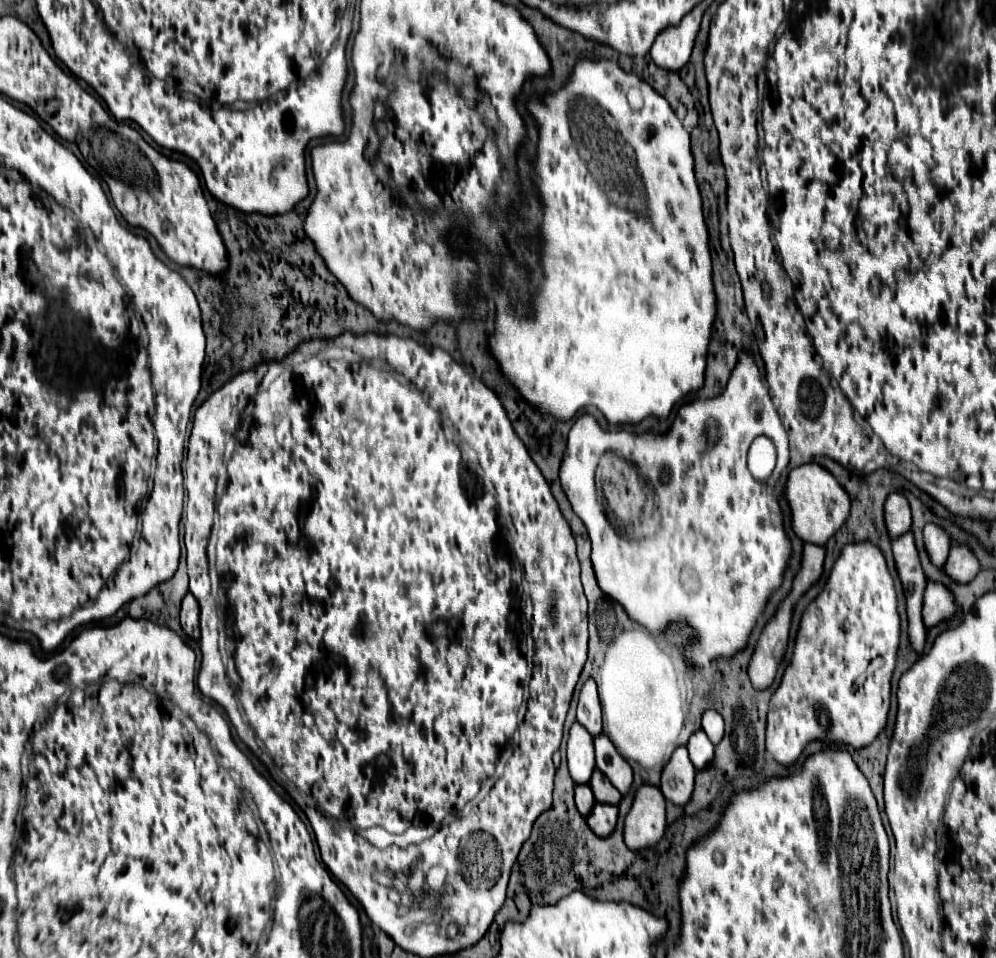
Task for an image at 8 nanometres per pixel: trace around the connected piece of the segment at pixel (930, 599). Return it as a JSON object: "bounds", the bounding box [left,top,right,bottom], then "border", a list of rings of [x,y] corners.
{"bounds":[923,583,955,627],"border":[[[927,583],[927,591],[923,593],[923,623],[925,627],[933,627],[939,621],[951,619],[955,613],[955,601],[947,587],[941,583]]]}

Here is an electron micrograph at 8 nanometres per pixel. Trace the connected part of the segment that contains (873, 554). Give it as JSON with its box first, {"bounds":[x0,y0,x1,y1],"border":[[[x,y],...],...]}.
{"bounds":[765,541,901,763],"border":[[[869,541],[845,545],[825,581],[823,591],[805,607],[801,615],[791,663],[783,671],[781,683],[769,701],[765,747],[777,763],[795,763],[805,745],[813,739],[823,739],[827,745],[847,743],[859,749],[869,745],[879,735],[887,723],[899,631],[901,625],[895,587],[883,553]]]}

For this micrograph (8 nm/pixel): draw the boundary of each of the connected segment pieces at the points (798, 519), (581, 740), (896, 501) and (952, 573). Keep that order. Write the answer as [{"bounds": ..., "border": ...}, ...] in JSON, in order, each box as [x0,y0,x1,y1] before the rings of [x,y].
[{"bounds":[783,463,849,545],"border":[[[807,463],[797,469],[791,469],[783,495],[791,509],[791,527],[795,535],[805,543],[825,545],[829,537],[839,531],[839,527],[849,517],[849,495],[835,481],[835,477],[817,463]]]},{"bounds":[567,723,595,783],"border":[[[573,723],[569,729],[567,765],[571,779],[575,783],[589,783],[591,773],[595,769],[595,749],[593,749],[593,737],[579,723]]]},{"bounds":[883,493,911,539],"border":[[[891,493],[885,501],[883,511],[885,511],[883,513],[885,527],[887,527],[887,533],[891,539],[897,539],[911,529],[911,509],[903,495]]]},{"bounds":[943,545,979,583],"border":[[[959,545],[951,549],[947,563],[943,565],[943,571],[957,583],[969,583],[979,573],[979,561],[969,547]]]}]

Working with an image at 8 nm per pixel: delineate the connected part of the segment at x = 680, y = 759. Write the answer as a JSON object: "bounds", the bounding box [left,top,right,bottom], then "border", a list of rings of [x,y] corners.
{"bounds":[661,747,695,805],"border":[[[677,747],[671,755],[671,761],[661,771],[661,791],[667,801],[675,805],[685,805],[693,793],[695,767],[689,761],[685,747]]]}

